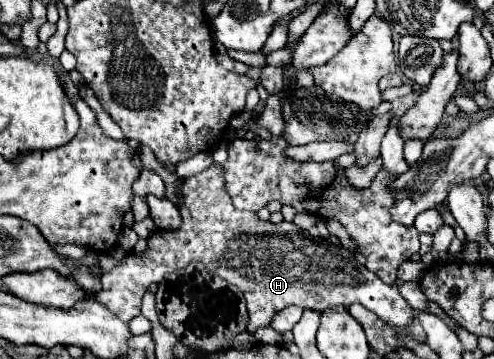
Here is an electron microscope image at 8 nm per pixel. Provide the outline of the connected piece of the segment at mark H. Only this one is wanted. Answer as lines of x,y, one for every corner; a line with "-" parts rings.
218,163
186,179
182,183
182,195
182,227
176,231
154,231
140,257
138,253
128,253
120,265
100,277
102,289
96,293
96,301
110,309
120,321
128,323
140,315
142,295
148,287
160,283
168,273
186,267
190,261
206,261
212,273
218,273
244,293
248,333
270,325
274,313
290,305
324,311
336,305
350,307
352,303
360,303
390,325
404,327
412,321
414,309
398,293
398,287
382,283
356,261
352,251
328,239
312,237
294,223
286,221
274,225
260,221
256,213
236,209
222,185
222,169
218,169

